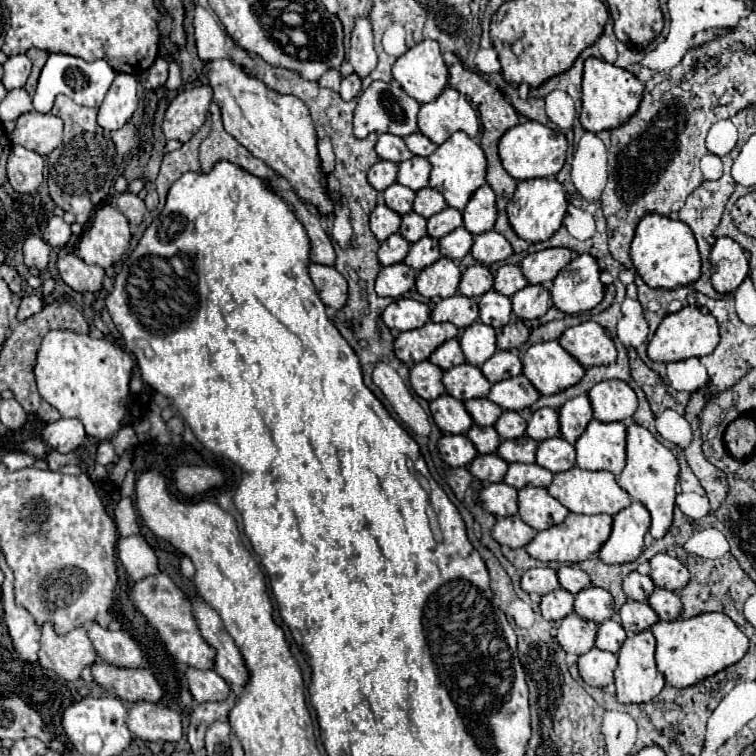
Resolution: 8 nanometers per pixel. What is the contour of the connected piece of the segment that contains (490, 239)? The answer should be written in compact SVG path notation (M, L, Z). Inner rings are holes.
M491 229L491 231L485 231L475 237L475 243L471 247L471 255L475 261L479 261L483 265L491 265L491 263L511 257L513 249L501 233Z

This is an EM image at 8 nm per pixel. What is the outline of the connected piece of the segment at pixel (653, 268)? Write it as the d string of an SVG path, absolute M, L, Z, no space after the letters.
M657 213L645 215L635 231L631 243L631 261L641 279L651 289L679 289L695 283L701 275L701 259L693 231L679 219L669 219Z

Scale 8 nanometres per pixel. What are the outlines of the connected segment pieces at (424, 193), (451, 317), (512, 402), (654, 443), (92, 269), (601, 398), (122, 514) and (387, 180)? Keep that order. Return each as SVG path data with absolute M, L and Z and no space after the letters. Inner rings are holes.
M425 187L425 189L419 189L417 195L415 195L415 201L413 201L413 211L425 219L429 219L431 215L439 213L441 209L445 209L447 203L443 199L443 195L431 187Z
M453 295L453 297L441 299L441 301L437 301L435 309L431 311L431 321L435 321L435 323L449 321L457 329L469 327L477 317L479 317L477 301L471 297L463 297L463 295Z
M517 375L491 385L487 399L505 411L521 411L525 407L531 407L537 397L539 391L531 385L531 381L525 375Z
M631 423L627 425L627 465L617 479L619 487L625 489L635 501L643 503L651 513L651 529L653 539L661 539L673 521L675 507L675 487L679 483L679 463L675 455L661 445L645 427Z
M65 253L57 257L57 271L59 277L79 293L85 291L99 291L105 271L97 265L87 265L75 253Z
M619 379L601 381L589 391L589 401L597 421L613 423L631 417L637 409L637 397L633 389Z
M123 499L117 505L117 509L115 509L115 523L117 523L117 531L119 531L121 537L129 537L129 535L137 535L139 533L131 499Z
M377 161L367 175L369 185L377 191L383 191L389 185L393 185L395 177L397 177L397 163L391 163L391 161Z

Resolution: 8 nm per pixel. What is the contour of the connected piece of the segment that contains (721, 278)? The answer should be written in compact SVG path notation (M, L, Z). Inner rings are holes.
M719 237L711 249L711 283L719 295L735 291L749 275L749 261L739 243Z

